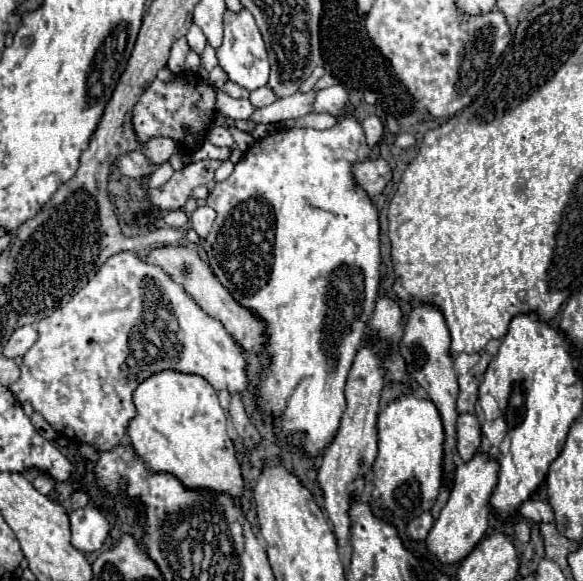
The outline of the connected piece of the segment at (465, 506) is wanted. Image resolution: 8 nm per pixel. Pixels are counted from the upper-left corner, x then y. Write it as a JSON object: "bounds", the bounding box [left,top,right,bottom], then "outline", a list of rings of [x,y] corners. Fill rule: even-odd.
{"bounds":[426,451,498,565],"outline":[[[480,451],[468,463],[458,463],[450,499],[446,507],[440,511],[426,539],[426,551],[432,553],[440,565],[454,565],[462,561],[486,535],[488,517],[490,517],[488,499],[496,485],[496,473],[498,473],[498,463]]]}

